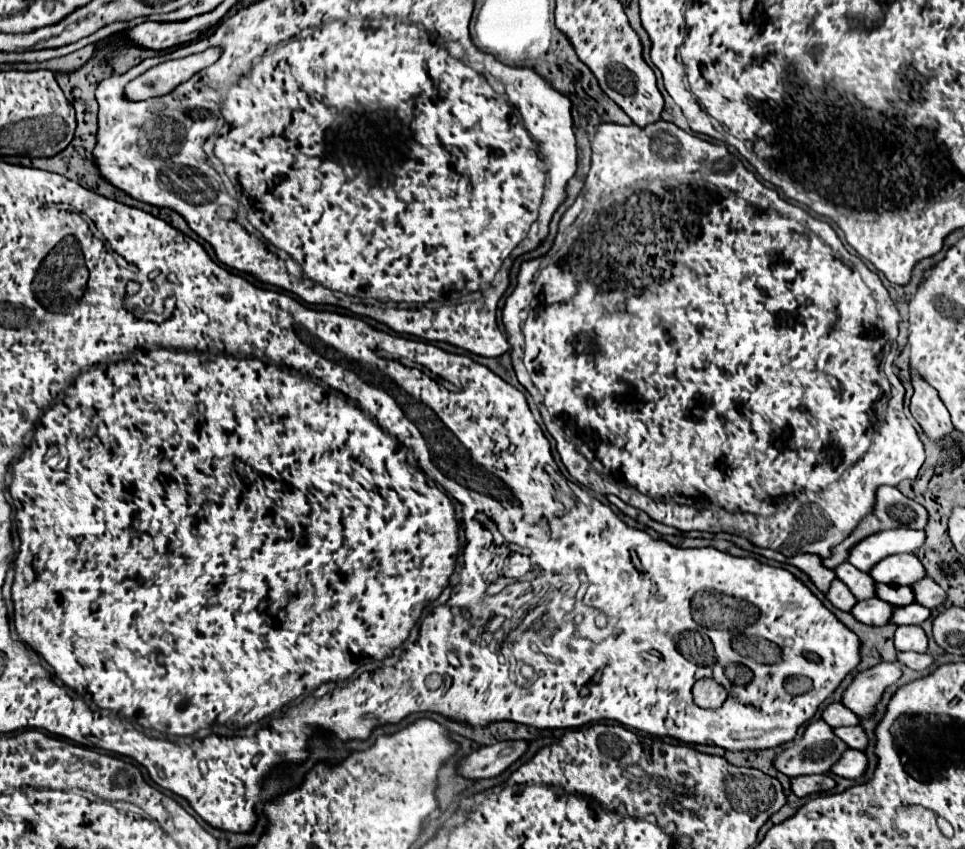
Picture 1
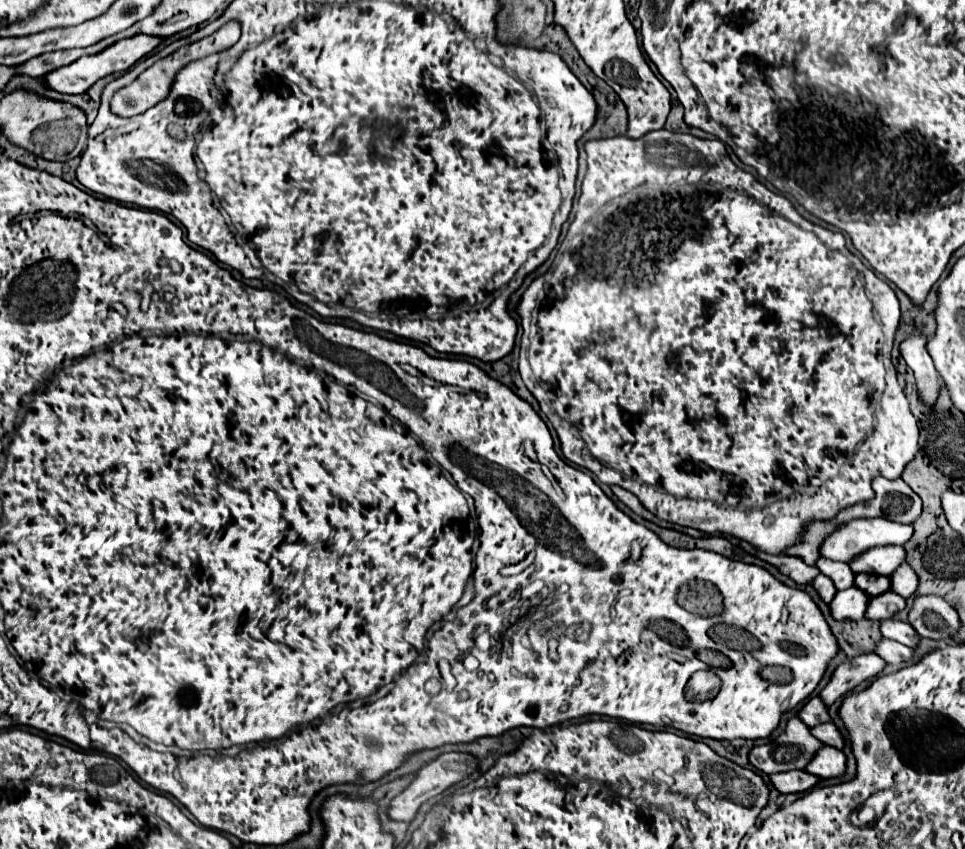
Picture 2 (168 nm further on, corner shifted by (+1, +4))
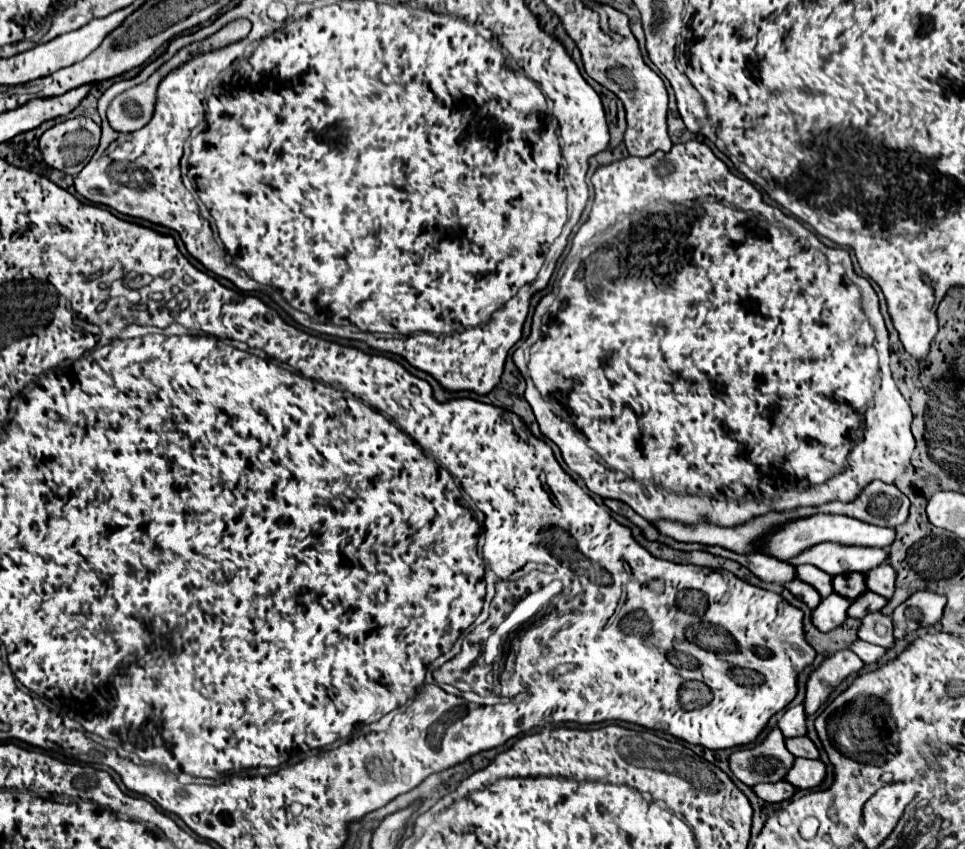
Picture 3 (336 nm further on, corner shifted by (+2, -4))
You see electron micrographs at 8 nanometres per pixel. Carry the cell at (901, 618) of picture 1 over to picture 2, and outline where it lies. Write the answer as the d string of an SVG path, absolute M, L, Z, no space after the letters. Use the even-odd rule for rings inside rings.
M886 592L886 594L870 598L866 618L870 618L870 620L888 620L904 608L906 608L906 600L902 596L896 596L896 592Z

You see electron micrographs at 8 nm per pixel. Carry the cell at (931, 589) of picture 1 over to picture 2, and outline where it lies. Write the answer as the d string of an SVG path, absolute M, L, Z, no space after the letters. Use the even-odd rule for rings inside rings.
M902 564L890 578L892 578L892 590L896 594L900 594L902 598L914 596L916 588L918 588L918 582L920 582L916 572L912 572L912 568L908 564Z

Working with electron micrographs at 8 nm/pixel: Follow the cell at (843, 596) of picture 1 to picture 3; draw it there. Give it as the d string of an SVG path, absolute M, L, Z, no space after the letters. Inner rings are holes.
M791 580L791 582L787 582L787 584L783 584L789 592L793 592L799 600L803 600L811 610L813 608L817 608L817 604L821 602L821 596L815 592L815 588L811 588L809 584L805 584L805 582L801 582L801 580Z

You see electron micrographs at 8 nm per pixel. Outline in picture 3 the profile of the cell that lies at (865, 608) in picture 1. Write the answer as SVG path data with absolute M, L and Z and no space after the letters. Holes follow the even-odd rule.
M835 592L831 596L823 598L821 604L813 610L813 616L811 616L813 626L817 626L821 632L829 632L835 626L843 624L843 620L847 618L849 604L851 604L851 600L835 594Z

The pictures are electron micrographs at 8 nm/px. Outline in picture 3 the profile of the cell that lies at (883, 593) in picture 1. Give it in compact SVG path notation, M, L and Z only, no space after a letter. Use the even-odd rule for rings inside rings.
M847 572L843 576L833 576L833 590L849 600L855 600L857 596L861 596L867 590L867 586L865 586L863 574Z

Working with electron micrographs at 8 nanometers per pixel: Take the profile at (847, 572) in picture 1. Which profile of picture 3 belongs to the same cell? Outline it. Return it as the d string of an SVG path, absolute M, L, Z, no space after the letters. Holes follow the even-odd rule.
M811 564L797 566L797 568L795 568L795 576L797 576L799 580L811 584L811 586L821 594L821 598L825 598L825 596L829 596L829 594L833 592L833 588L831 588L831 576L825 574L823 570L811 566Z

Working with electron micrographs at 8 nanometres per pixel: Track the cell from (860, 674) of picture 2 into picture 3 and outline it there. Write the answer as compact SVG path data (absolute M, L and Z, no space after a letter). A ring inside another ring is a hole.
M851 650L835 652L833 656L829 656L827 660L823 660L821 666L817 666L809 674L809 678L807 678L805 700L803 700L805 712L807 714L815 714L817 708L833 692L833 688L839 686L849 674L859 672L861 668L863 668L863 662Z

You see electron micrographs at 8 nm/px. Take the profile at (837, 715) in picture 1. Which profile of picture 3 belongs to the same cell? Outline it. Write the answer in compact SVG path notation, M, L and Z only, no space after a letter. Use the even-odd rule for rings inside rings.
M793 706L789 708L781 720L779 720L779 730L783 732L785 738L793 738L793 736L805 736L807 728L805 728L805 712L803 706Z

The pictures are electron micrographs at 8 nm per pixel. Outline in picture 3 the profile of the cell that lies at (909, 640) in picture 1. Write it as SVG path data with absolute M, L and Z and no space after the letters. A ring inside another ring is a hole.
M871 612L863 618L859 626L859 640L891 648L895 638L893 638L893 624L891 618L885 616L883 612Z

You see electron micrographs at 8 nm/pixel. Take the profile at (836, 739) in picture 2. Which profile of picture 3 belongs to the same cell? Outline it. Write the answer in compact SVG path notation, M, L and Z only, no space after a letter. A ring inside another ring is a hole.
M801 736L801 738L787 738L785 740L787 744L787 750L795 756L795 758L819 758L819 750L815 748L815 744L807 738L807 736Z

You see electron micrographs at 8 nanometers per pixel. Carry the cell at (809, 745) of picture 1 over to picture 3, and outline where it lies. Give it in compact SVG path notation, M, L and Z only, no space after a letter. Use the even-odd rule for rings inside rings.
M773 728L761 744L741 748L729 756L729 768L737 780L747 786L759 782L779 782L791 768L795 756L785 748L779 728Z

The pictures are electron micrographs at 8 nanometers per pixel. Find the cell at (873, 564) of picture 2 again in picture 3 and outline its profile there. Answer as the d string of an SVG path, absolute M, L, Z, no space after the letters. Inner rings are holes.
M815 544L815 548L807 548L807 552L801 552L799 556L793 556L791 562L793 566L799 564L815 564L817 568L823 568L823 572L837 576L843 572L867 572L879 564L883 564L887 558L887 552L883 548L855 548L855 546L843 546L843 544Z

